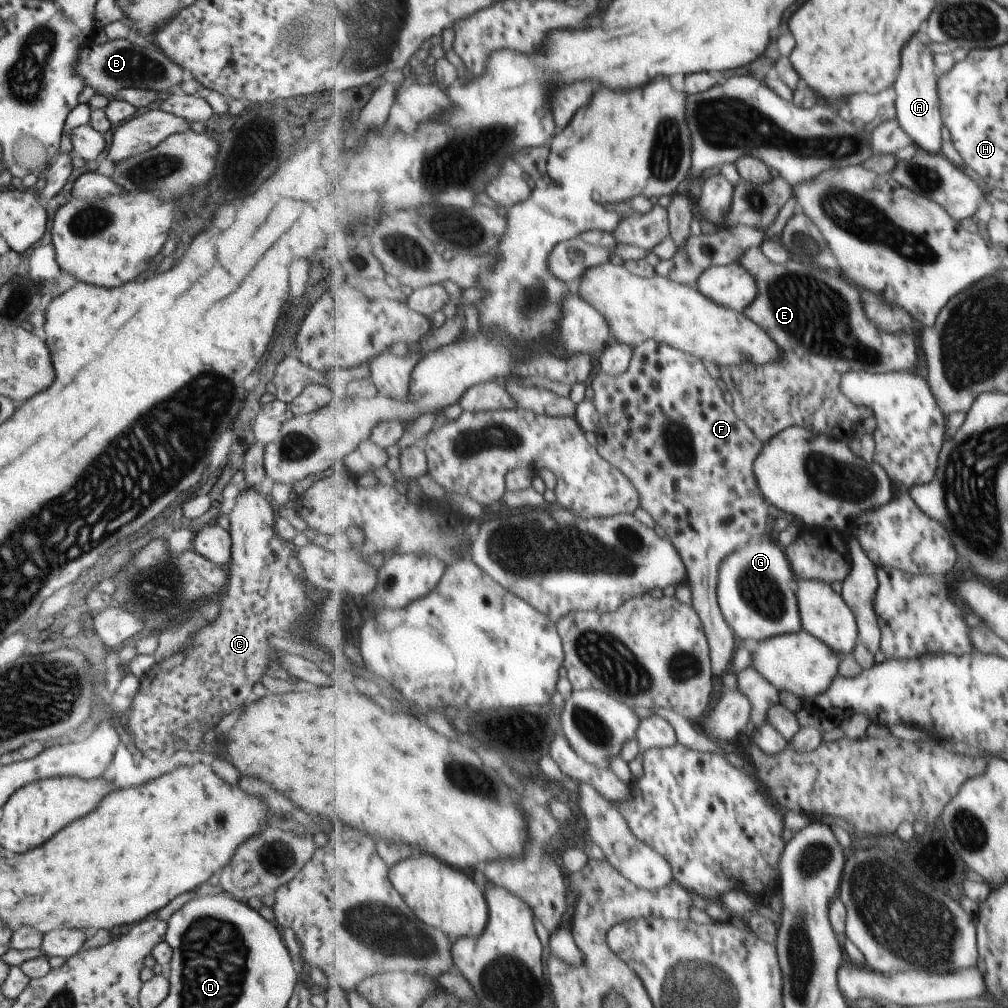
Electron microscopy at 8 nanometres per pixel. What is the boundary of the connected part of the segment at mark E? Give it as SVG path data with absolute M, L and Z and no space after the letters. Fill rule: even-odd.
M753 247L742 254L738 262L745 267L757 280L759 294L755 300L745 309L746 317L754 320L761 327L766 328L786 353L782 354L781 361L773 361L767 365L756 365L747 361L735 364L731 367L718 366L721 380L729 384L731 393L733 386L737 384L739 390L759 390L761 398L757 400L757 406L733 405L735 412L743 419L751 430L762 439L766 445L773 437L777 437L786 428L793 425L801 425L819 434L831 434L841 441L851 442L854 438L854 420L865 420L867 414L873 412L865 406L854 405L845 392L842 390L842 378L851 371L869 371L870 373L888 373L897 371L913 371L913 366L919 358L917 352L916 338L911 332L905 335L897 333L886 333L879 330L866 316L861 304L861 289L857 290L855 284L845 278L839 270L823 268L819 264L805 262L805 260L791 257L785 264L774 263L762 251L762 247ZM747 365L749 365L749 376L753 384L747 388ZM769 396L777 396L775 404L785 404L785 406L773 406L769 404Z

